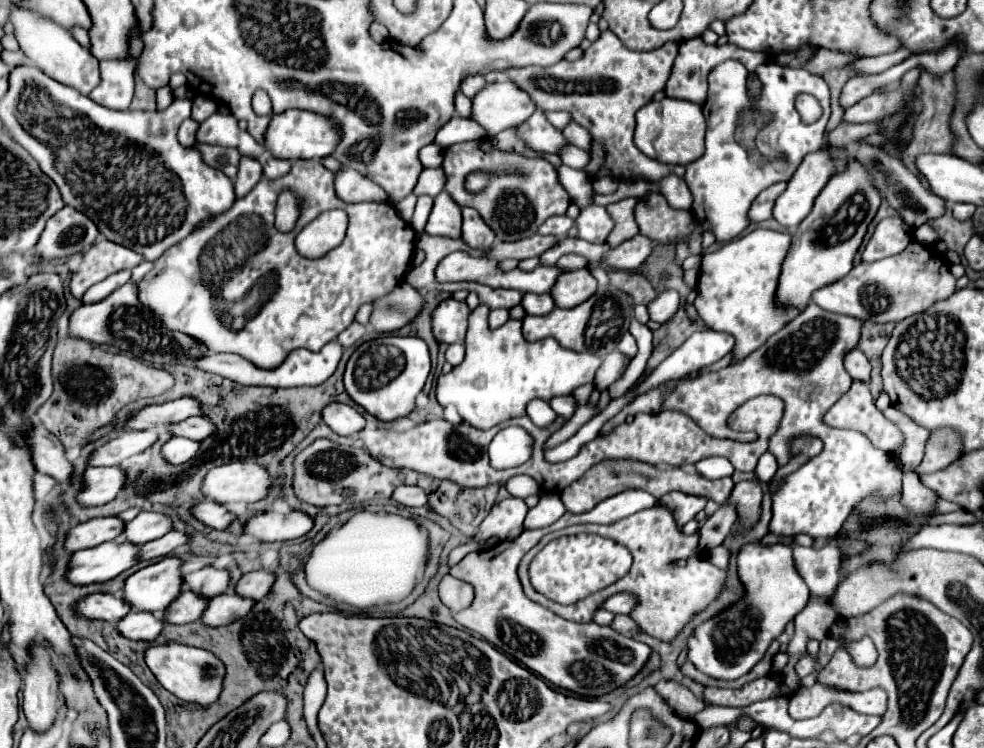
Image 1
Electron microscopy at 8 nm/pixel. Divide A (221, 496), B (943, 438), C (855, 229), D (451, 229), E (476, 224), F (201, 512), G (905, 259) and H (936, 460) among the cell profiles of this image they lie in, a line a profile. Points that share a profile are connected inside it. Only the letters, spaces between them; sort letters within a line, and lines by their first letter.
A
B H
C
D
E
F
G

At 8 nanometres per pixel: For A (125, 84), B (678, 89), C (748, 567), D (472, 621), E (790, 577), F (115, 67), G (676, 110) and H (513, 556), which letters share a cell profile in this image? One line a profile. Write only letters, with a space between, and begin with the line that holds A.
A F
B
C E
D H
G

